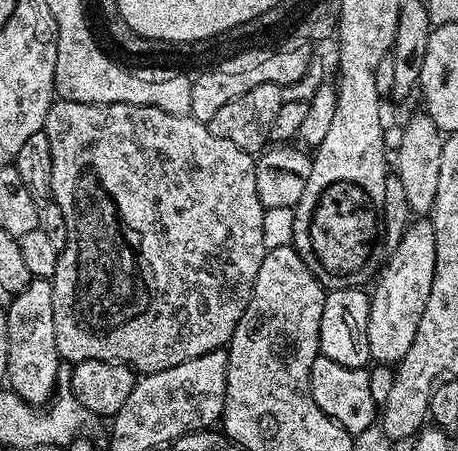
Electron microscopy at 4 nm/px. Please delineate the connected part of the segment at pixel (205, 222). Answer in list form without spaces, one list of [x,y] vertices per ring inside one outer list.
[[[55,99],[50,105],[46,115],[46,126],[44,129],[48,142],[52,146],[52,193],[53,203],[60,206],[60,214],[64,214],[64,222],[68,226],[68,238],[64,250],[58,253],[56,262],[56,274],[50,281],[52,290],[52,310],[56,318],[56,346],[59,357],[71,365],[79,364],[85,360],[117,360],[119,364],[129,364],[135,373],[145,374],[148,372],[159,372],[168,370],[172,366],[180,366],[180,362],[188,362],[192,358],[200,358],[209,352],[216,352],[225,349],[230,343],[232,334],[244,318],[244,310],[248,310],[248,302],[252,298],[252,290],[256,286],[256,274],[260,274],[260,262],[264,262],[268,249],[264,246],[264,214],[266,209],[260,202],[260,194],[256,194],[256,160],[251,153],[240,150],[240,146],[235,146],[228,142],[228,138],[216,138],[212,134],[209,124],[202,124],[196,117],[189,114],[168,114],[168,110],[160,110],[151,104],[77,104],[71,100]]]

